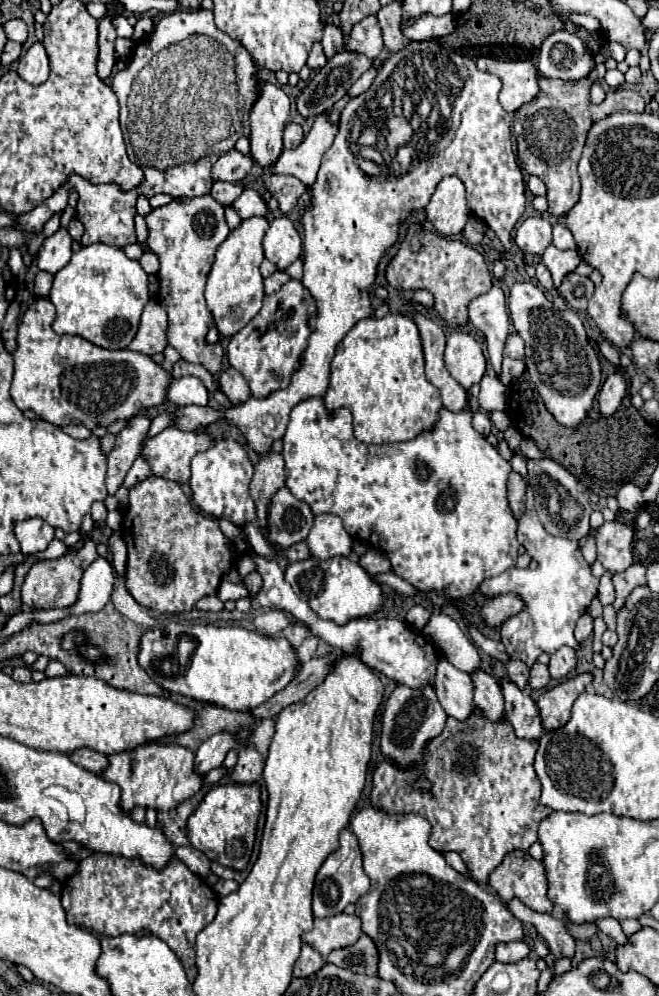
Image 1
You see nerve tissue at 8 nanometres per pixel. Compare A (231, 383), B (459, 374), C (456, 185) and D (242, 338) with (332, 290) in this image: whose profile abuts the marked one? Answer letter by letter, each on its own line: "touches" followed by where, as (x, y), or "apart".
A: touches (242, 402)
B: apart
C: touches (462, 183)
D: touches (304, 348)

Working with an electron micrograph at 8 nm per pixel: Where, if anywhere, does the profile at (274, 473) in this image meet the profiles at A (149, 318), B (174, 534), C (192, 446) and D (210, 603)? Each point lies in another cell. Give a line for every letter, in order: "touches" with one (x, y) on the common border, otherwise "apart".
A: apart
B: apart
C: apart
D: apart

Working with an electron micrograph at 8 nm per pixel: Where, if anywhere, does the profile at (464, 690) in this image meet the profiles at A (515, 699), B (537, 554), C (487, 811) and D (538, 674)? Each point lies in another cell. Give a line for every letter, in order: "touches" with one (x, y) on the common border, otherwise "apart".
A: apart
B: apart
C: touches (462, 720)
D: apart

